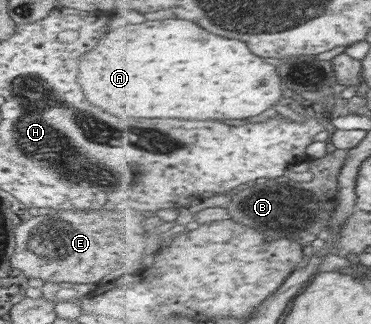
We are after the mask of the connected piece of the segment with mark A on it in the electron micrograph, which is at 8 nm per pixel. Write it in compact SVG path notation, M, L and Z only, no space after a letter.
M185 19L147 21L143 25L123 25L105 33L97 45L79 57L77 81L83 95L95 107L115 117L155 119L155 117L181 117L181 119L247 119L265 113L285 96L283 79L277 65L265 63L261 56L253 55L245 41L227 39L205 31L197 23Z

